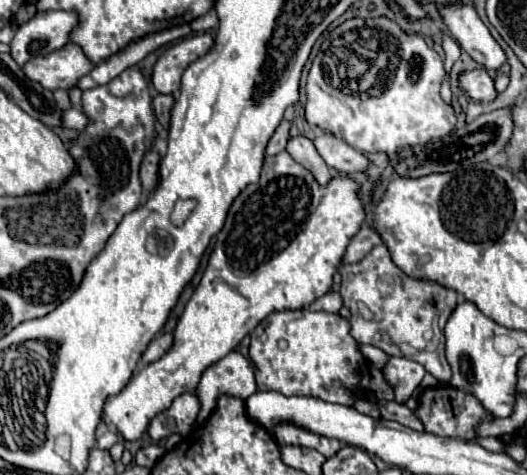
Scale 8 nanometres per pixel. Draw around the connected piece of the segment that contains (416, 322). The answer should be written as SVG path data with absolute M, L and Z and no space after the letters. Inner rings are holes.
M376 245L362 261L352 263L352 265L344 265L340 269L342 275L342 283L340 283L340 295L344 305L350 309L352 317L350 317L350 335L358 341L358 343L368 343L374 345L378 349L382 349L386 355L398 355L398 357L406 357L406 359L414 359L416 363L420 363L430 375L434 375L440 383L448 383L452 373L450 373L450 365L444 357L444 321L448 319L448 313L452 313L452 309L458 303L458 293L436 283L436 281L424 281L424 279L412 279L408 277L402 269L398 269L390 257L388 247ZM366 309L372 313L370 319L366 319Z

